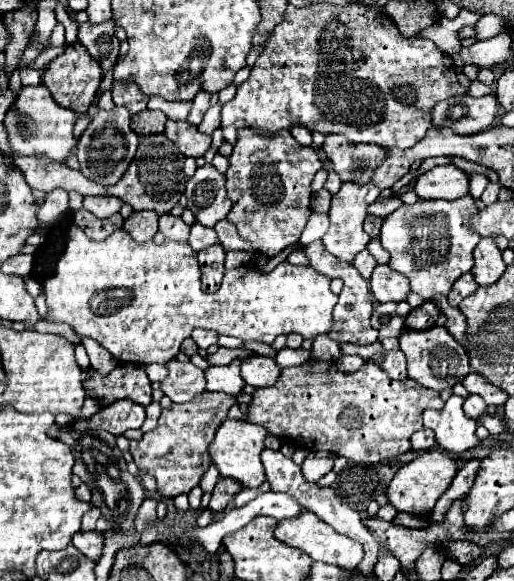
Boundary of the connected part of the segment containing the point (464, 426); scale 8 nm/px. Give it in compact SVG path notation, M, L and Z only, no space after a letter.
M453 395L445 401L441 411L427 409L423 413L423 427L433 429L437 445L451 453L463 453L481 443L475 435L477 423L463 413L463 401L463 397Z

